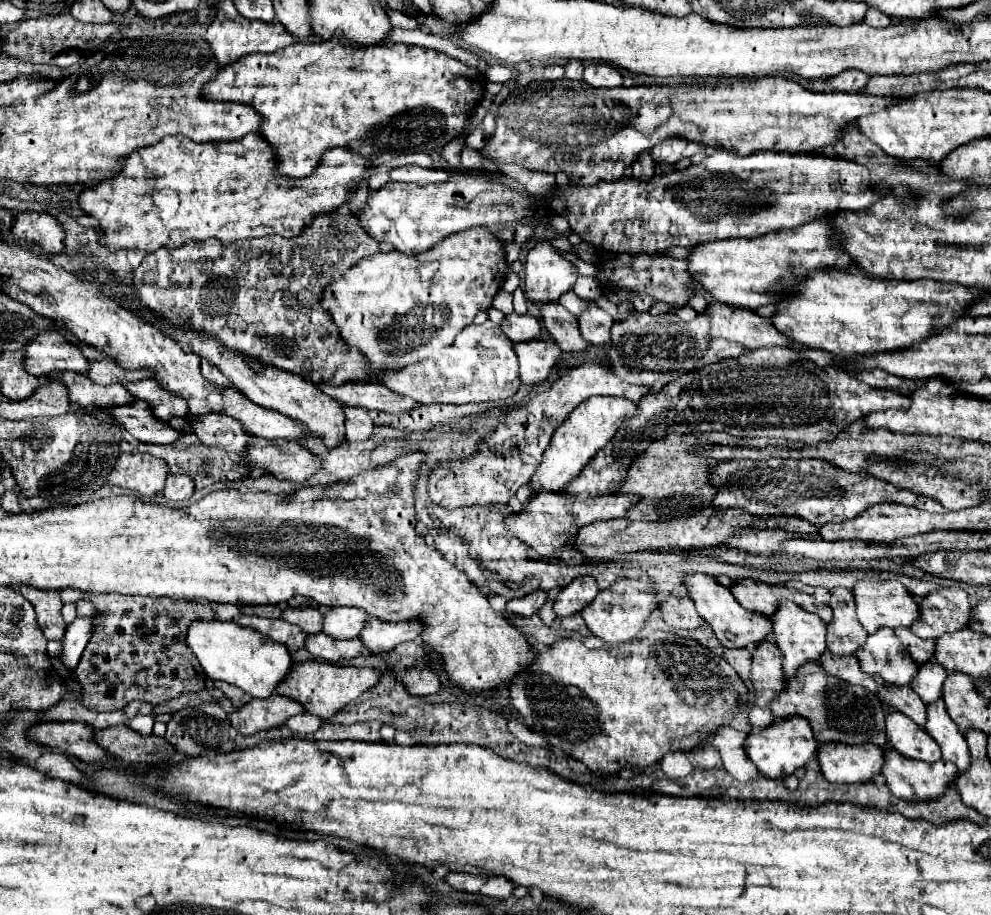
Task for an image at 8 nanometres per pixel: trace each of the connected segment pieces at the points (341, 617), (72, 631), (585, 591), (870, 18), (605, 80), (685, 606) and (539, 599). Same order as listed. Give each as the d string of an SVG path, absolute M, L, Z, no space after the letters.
M337 606L329 608L323 616L323 632L337 640L351 640L357 638L363 630L367 614L361 608L351 606Z
M75 618L65 632L63 638L63 654L61 654L61 662L73 670L85 650L85 646L89 644L93 634L93 618Z
M579 576L573 582L569 582L565 588L561 588L561 592L555 598L555 612L559 616L571 616L571 614L579 614L587 604L591 604L591 600L595 600L597 596L597 582L591 576Z
M869 8L863 21L869 26L884 28L891 24L891 17L876 9Z
M591 64L591 66L585 66L583 82L587 82L593 88L615 88L623 84L623 76L615 66Z
M667 596L659 602L657 610L661 612L661 618L671 628L699 628L705 626L705 620L697 614L695 604L689 596Z
M537 590L521 600L509 600L507 602L507 612L511 614L519 614L519 616L531 616L535 614L547 600L547 594L543 590Z

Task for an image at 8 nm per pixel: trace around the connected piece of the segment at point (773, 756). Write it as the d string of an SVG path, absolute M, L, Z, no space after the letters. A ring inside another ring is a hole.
M791 716L791 720L775 720L769 728L763 728L759 732L751 732L745 740L745 752L751 758L751 762L759 768L759 772L765 778L787 778L795 770L805 768L805 764L817 756L819 744L813 736L811 724L803 720L801 716Z

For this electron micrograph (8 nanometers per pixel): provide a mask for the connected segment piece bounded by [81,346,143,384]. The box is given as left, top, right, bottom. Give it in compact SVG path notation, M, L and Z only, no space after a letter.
M81 346L83 356L89 360L89 370L87 376L93 382L101 382L101 384L111 384L111 382L133 382L143 378L143 372L127 372L123 368L119 368L119 364L111 364L111 360L107 360L99 350L95 348L87 348Z

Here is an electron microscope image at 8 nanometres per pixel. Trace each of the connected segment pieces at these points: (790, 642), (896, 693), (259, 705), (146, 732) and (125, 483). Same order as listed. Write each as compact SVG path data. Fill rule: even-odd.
M795 602L779 604L779 610L771 618L771 622L775 632L775 644L783 652L783 674L787 678L797 676L797 668L803 666L805 662L819 662L819 658L827 652L827 642L825 642L827 624L819 616L799 608Z
M887 686L887 692L883 692L883 702L887 702L891 708L903 712L909 716L919 728L925 728L927 714L925 714L925 704L915 696L913 688L891 688Z
M271 696L271 700L251 700L249 704L241 706L237 712L229 716L231 726L243 734L251 736L259 730L269 730L283 726L289 718L305 712L301 704L295 700L287 700L285 696Z
M135 716L133 720L129 720L129 728L133 728L135 732L139 732L141 736L151 736L153 734L153 718L151 716Z
M121 454L109 474L109 484L153 498L163 490L167 464L149 454Z

